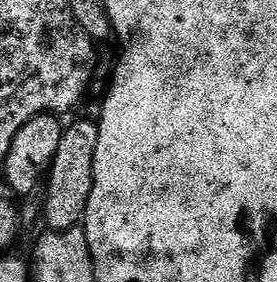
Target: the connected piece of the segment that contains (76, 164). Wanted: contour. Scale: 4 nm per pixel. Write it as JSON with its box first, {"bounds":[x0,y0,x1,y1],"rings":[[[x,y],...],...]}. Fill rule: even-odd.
{"bounds":[42,120,100,230],"rings":[[[95,120],[72,121],[64,125],[64,134],[58,139],[58,151],[42,189],[44,217],[48,220],[49,230],[75,229],[83,222],[90,203],[90,191],[94,187],[94,151],[98,147],[99,134],[100,127]]]}

